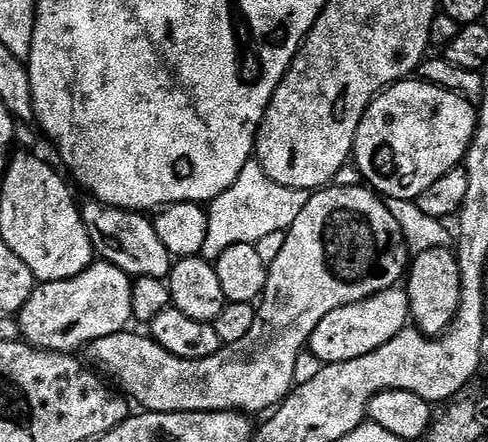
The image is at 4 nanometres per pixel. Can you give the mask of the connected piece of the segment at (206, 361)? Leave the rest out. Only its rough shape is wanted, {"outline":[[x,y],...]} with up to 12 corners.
{"outline":[[366,185],[312,193],[255,326],[208,358],[124,332],[83,352],[152,414],[254,416],[334,309],[398,287],[407,240]]}

